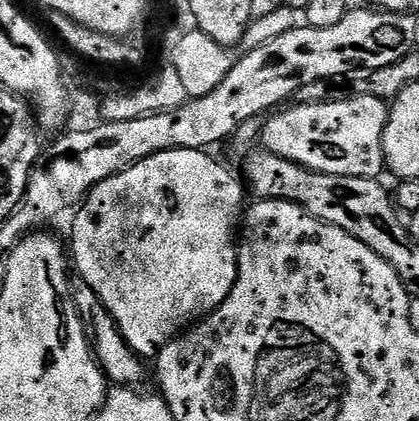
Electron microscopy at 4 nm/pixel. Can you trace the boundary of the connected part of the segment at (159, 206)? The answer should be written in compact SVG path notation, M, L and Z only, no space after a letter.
M169 150L148 156L135 166L129 166L124 172L95 186L73 215L75 216L74 231L70 234L71 247L69 246L72 251L73 269L95 290L96 296L100 298L107 312L114 318L127 345L134 353L146 360L153 359L159 350L166 347L179 332L185 331L195 320L201 319L203 315L210 314L220 304L224 304L224 300L230 295L238 279L240 223L244 218L244 205L242 206L244 186L239 175L237 178L232 171L225 170L216 159L209 158L208 155L206 150Z

